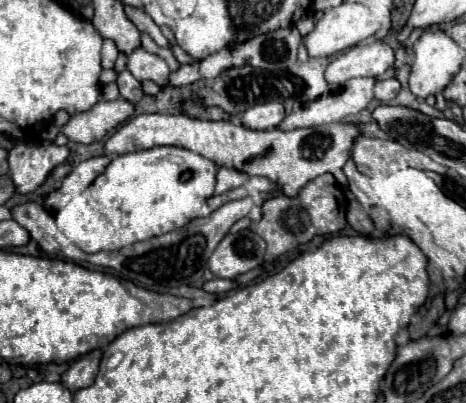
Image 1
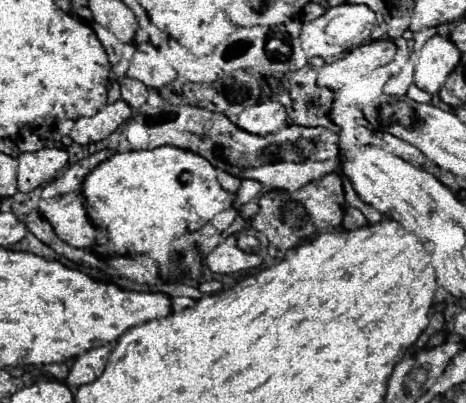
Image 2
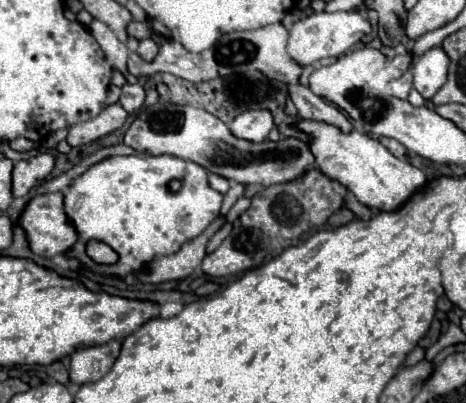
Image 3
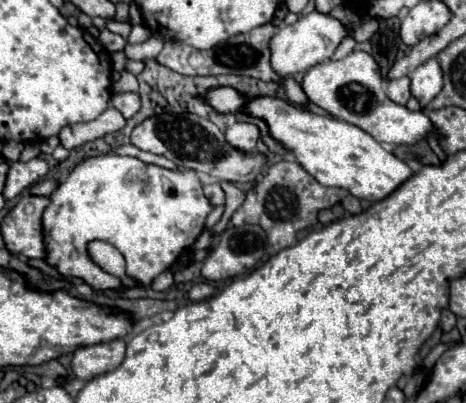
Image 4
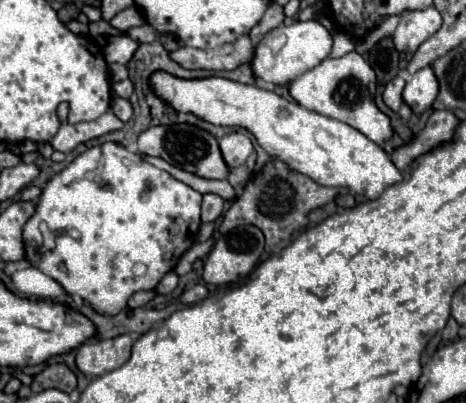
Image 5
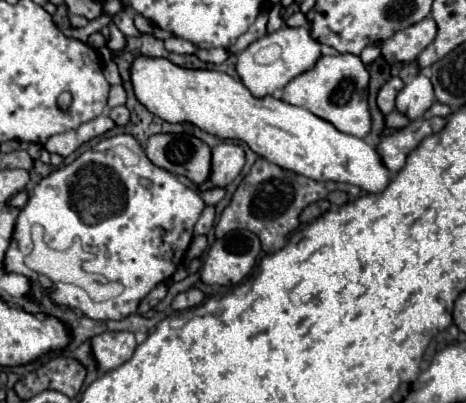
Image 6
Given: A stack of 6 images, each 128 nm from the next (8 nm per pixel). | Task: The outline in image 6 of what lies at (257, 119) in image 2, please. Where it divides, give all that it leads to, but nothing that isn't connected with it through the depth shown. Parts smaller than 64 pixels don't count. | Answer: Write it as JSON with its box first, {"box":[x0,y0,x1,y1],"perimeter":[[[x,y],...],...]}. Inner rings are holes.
{"box":[198,142,244,192],"perimeter":[[[222,142],[212,148],[212,172],[204,184],[198,186],[200,192],[212,190],[212,188],[224,188],[228,186],[242,170],[244,166],[244,150],[236,144]]]}

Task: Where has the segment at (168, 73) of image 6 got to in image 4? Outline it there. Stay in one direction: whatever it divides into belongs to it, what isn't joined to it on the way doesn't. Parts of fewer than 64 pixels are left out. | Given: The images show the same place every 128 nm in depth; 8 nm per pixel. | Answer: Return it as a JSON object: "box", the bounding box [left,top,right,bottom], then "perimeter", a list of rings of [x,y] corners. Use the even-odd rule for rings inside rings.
{"box":[202,86,410,202],"perimeter":[[[218,86],[210,88],[202,100],[212,106],[218,114],[234,114],[234,112],[246,112],[254,118],[260,118],[266,122],[270,136],[280,142],[288,152],[292,152],[300,166],[316,178],[322,186],[338,186],[346,188],[352,196],[360,200],[378,202],[386,198],[392,190],[396,190],[410,174],[406,162],[398,160],[392,152],[386,152],[370,134],[364,130],[336,120],[332,116],[318,116],[308,110],[302,110],[298,106],[292,106],[286,100],[280,100],[276,96],[256,96],[250,98],[230,86]]]}

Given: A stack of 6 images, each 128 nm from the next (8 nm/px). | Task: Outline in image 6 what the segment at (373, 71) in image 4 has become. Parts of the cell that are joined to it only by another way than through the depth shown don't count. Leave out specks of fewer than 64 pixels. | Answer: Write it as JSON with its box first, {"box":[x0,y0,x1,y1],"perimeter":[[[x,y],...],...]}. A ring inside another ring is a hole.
{"box":[280,54,372,138],"perimeter":[[[334,54],[334,56],[320,56],[314,68],[290,80],[284,86],[280,100],[310,110],[312,114],[330,122],[336,130],[344,134],[364,138],[372,124],[368,112],[366,88],[368,88],[368,70],[362,64],[362,60],[352,54]]]}

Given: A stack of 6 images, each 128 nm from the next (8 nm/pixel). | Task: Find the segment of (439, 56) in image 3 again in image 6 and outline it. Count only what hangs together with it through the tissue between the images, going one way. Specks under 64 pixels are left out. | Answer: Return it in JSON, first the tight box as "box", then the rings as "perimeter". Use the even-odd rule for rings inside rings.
{"box":[396,74,434,120],"perimeter":[[[418,74],[410,84],[406,84],[396,96],[396,110],[404,114],[408,120],[422,118],[424,112],[434,102],[434,90],[426,76]]]}

